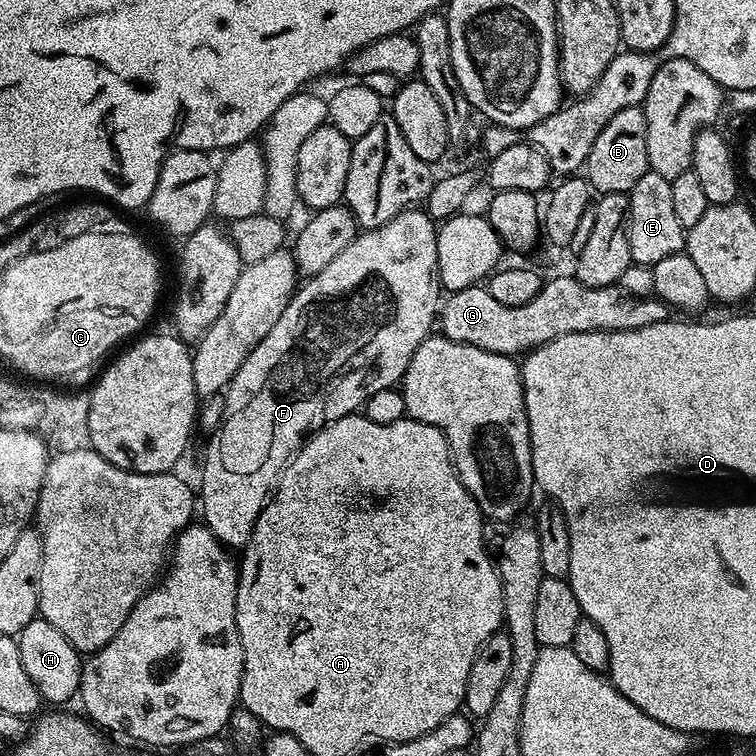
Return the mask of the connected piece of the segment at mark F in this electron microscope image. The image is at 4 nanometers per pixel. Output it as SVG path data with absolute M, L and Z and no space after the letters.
M413 206L406 212L398 213L390 222L386 222L377 228L369 228L361 231L316 276L307 277L296 288L292 299L282 311L282 316L278 322L271 327L262 341L252 350L245 361L238 367L237 372L227 384L224 397L224 416L221 418L218 427L215 429L216 448L212 448L204 456L204 481L198 484L198 508L204 511L203 523L217 536L220 543L229 550L242 550L248 544L250 534L262 514L264 505L273 491L274 485L279 481L281 472L288 467L289 460L300 451L301 444L314 432L320 431L327 424L333 424L338 418L353 415L357 410L363 409L368 399L380 390L399 385L404 378L404 371L410 366L410 358L414 358L414 350L422 346L422 342L427 340L433 331L438 320L438 309L442 304L442 287L439 276L438 246L436 245L436 235L438 224L432 221L424 212L419 212L419 207Z

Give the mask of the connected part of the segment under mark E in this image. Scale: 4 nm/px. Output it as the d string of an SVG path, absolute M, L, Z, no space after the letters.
M649 170L638 178L638 182L628 193L630 214L628 215L628 241L630 254L634 264L649 266L662 262L662 258L670 258L670 254L678 254L686 248L686 229L680 225L674 215L674 202L670 194L672 182L662 178L662 174Z

